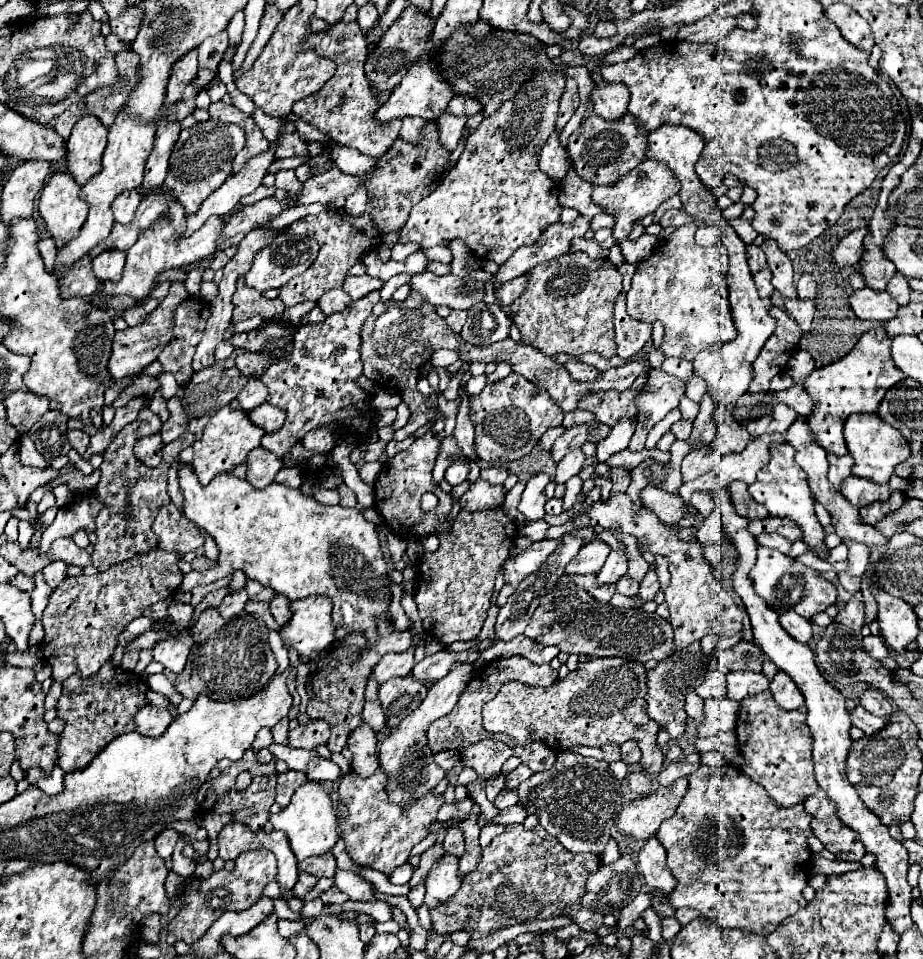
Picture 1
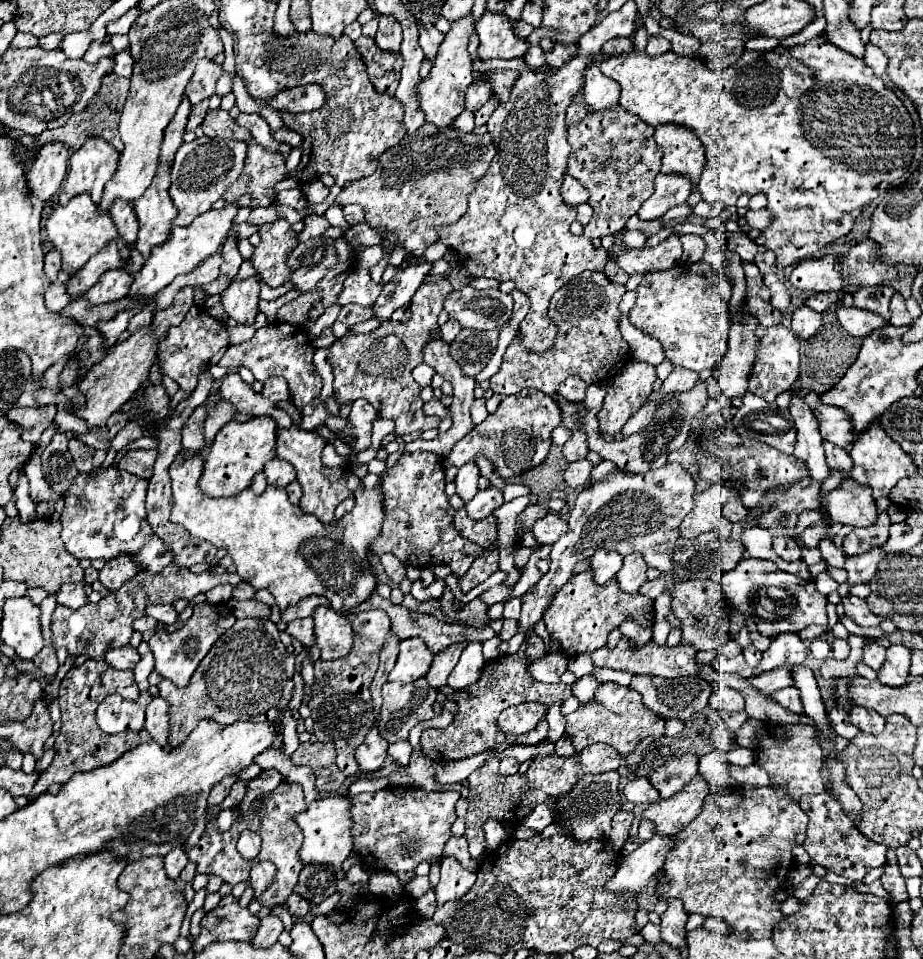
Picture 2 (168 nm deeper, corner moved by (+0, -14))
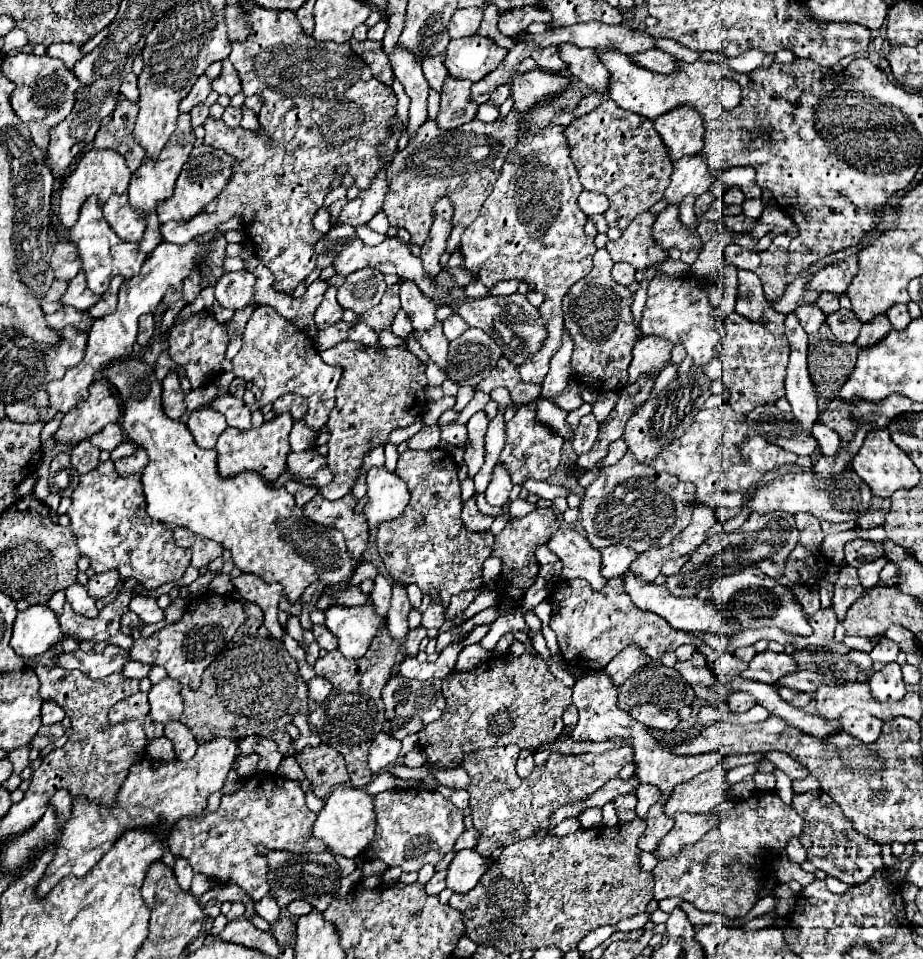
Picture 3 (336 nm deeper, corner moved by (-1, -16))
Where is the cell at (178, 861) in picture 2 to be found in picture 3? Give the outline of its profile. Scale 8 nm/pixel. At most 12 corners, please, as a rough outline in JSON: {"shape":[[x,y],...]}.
{"shape":[[176,858],[174,874],[180,888],[188,890],[192,876],[190,864]]}

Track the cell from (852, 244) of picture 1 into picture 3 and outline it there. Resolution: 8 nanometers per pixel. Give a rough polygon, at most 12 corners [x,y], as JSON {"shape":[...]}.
{"shape":[[810,274],[794,278],[782,300],[778,312],[790,314],[802,304],[814,304],[820,292],[806,288]]}

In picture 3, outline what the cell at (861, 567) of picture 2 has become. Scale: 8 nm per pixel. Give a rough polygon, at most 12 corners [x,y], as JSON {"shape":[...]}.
{"shape":[[842,566],[832,598],[832,610],[844,620],[846,608],[866,588],[854,566]]}

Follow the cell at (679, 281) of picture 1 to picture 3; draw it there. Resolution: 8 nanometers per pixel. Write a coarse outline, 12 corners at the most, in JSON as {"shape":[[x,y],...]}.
{"shape":[[656,274],[640,330],[686,348],[718,356],[708,290],[694,276]]}

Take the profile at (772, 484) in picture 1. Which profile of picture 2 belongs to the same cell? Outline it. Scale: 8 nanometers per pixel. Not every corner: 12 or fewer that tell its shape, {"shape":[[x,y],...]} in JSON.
{"shape":[[721,412],[669,454],[697,492],[733,482],[745,508],[809,476],[805,462],[743,438]]}

